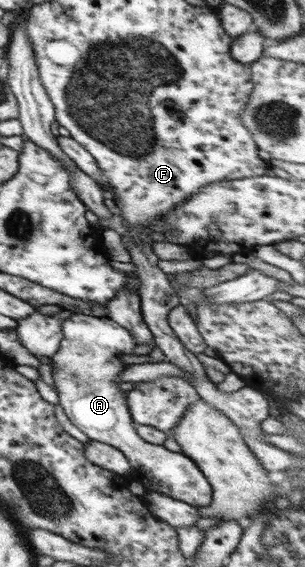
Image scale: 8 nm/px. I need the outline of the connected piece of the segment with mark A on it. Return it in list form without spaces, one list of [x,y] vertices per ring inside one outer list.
[[[73,313],[69,318],[62,320],[62,333],[60,347],[51,357],[51,366],[54,368],[52,377],[57,387],[55,390],[58,392],[59,404],[67,418],[90,439],[118,448],[129,460],[133,477],[142,481],[146,492],[158,492],[194,507],[209,506],[212,501],[212,486],[197,464],[193,463],[187,455],[169,451],[163,445],[149,444],[137,434],[136,424],[126,403],[126,392],[117,387],[122,382],[120,380],[122,368],[129,366],[123,365],[121,357],[137,356],[133,353],[133,348],[137,345],[136,340],[129,334],[128,329],[107,316],[96,317]]]

